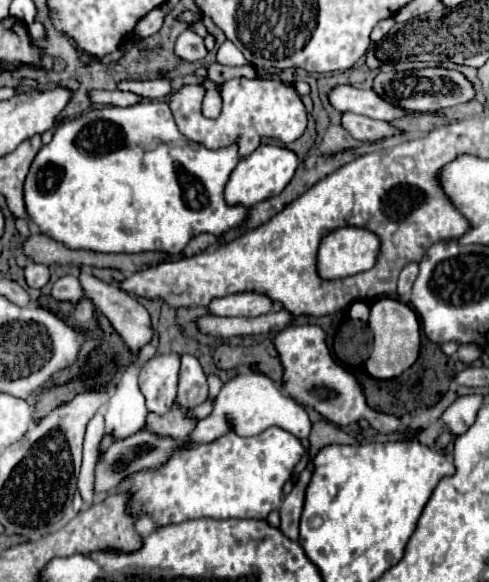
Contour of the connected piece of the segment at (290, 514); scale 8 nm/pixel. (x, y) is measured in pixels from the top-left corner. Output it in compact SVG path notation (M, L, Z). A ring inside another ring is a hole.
M303 469L299 475L299 481L295 483L293 491L285 497L279 513L281 513L281 525L279 529L289 537L289 539L297 539L299 537L299 519L301 519L301 511L303 511L303 497L305 497L305 487L311 479L311 471Z

